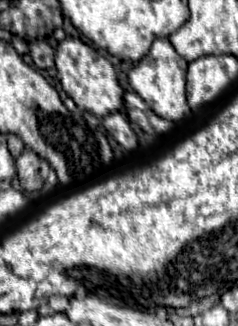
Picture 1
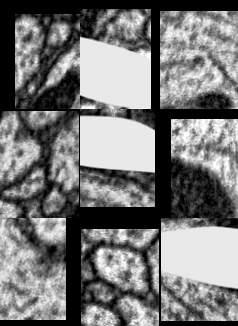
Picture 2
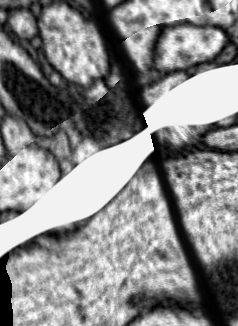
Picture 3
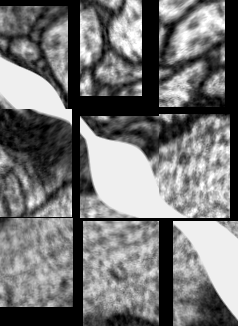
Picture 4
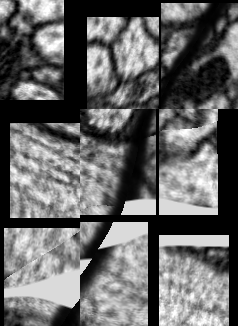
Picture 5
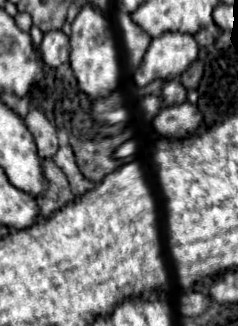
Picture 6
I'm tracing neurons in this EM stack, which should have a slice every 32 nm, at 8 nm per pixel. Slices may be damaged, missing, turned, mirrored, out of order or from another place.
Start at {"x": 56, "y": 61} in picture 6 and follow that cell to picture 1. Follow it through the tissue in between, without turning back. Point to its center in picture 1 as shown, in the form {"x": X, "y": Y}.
{"x": 42, "y": 54}

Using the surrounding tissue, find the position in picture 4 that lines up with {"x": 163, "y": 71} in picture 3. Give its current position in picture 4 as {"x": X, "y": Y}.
{"x": 177, "y": 65}

